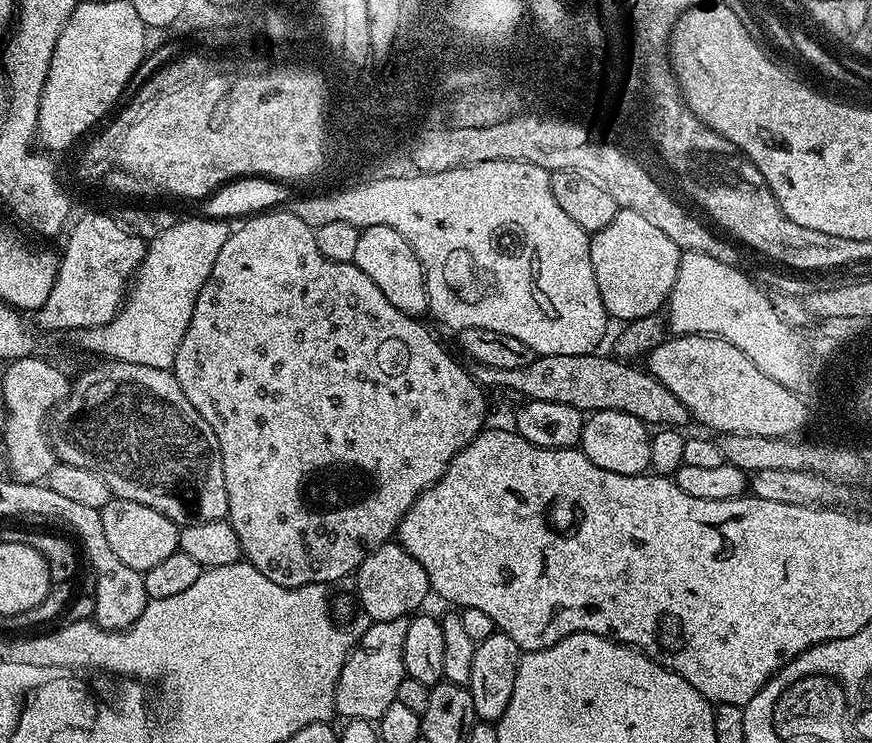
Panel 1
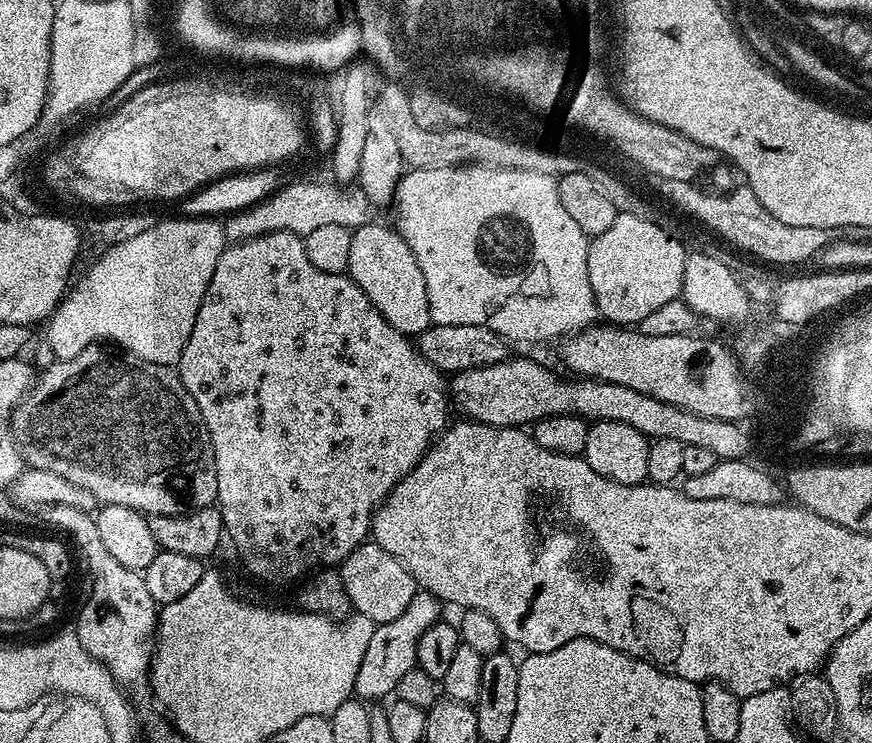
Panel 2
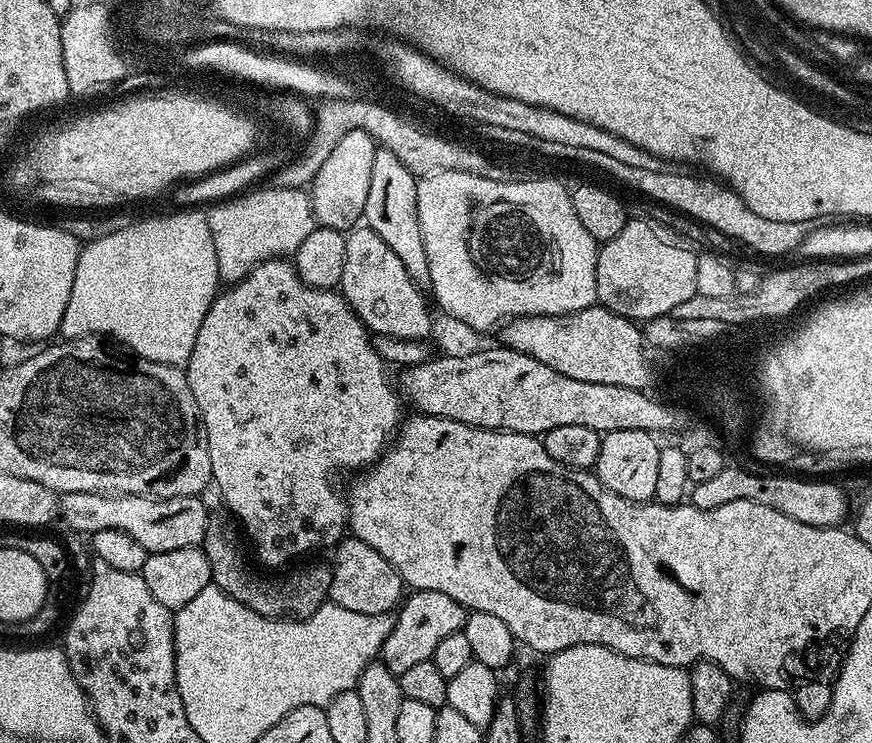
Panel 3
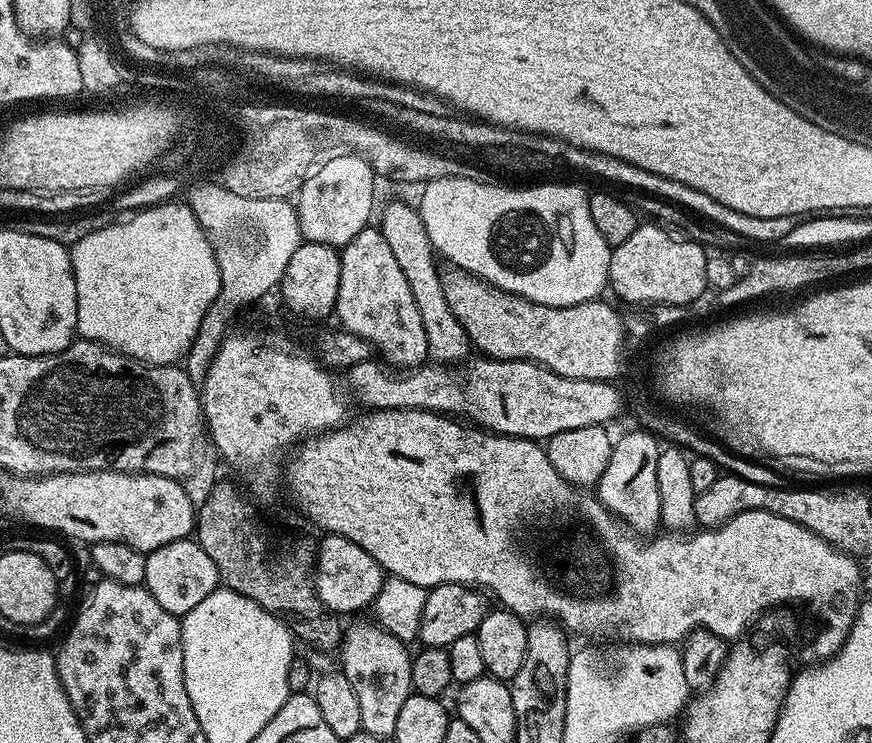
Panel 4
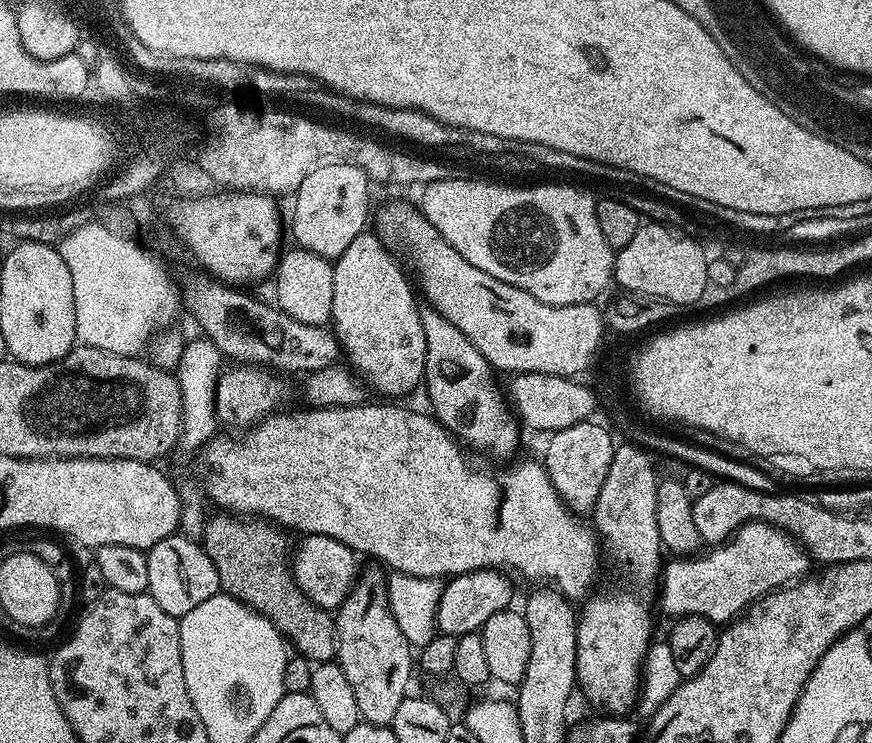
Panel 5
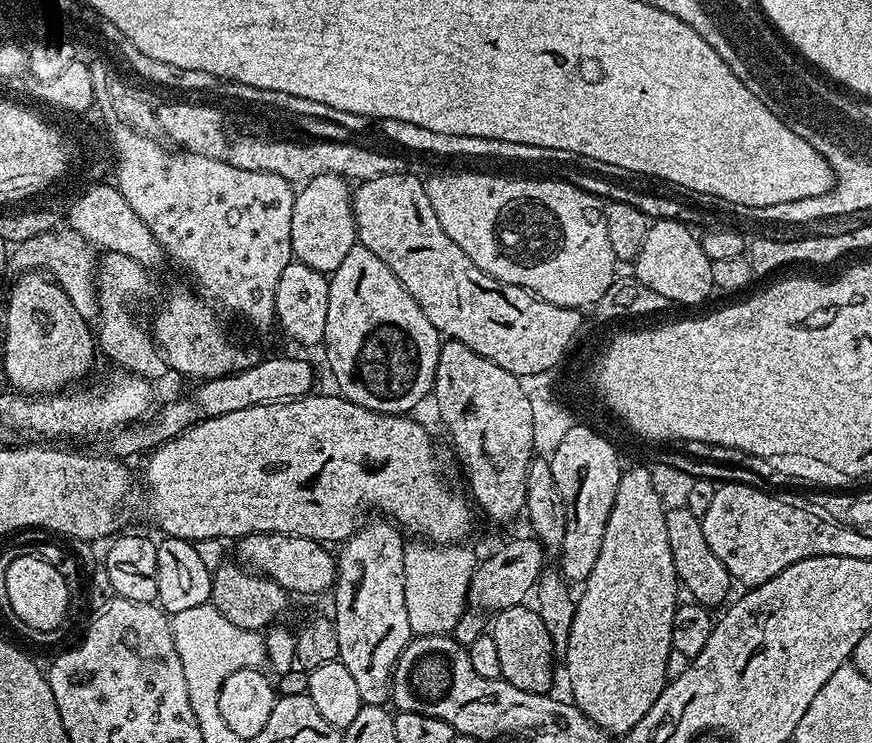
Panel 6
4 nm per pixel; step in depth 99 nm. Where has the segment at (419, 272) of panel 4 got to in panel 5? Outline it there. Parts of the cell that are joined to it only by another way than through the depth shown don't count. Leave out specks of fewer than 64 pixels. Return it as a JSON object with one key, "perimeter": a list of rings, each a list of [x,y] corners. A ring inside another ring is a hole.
{"perimeter":[[[421,305],[419,317],[426,339],[426,366],[422,382],[433,416],[469,449],[512,455],[518,446],[520,424],[494,380],[496,374],[492,365],[478,353],[478,348],[462,330],[438,314],[431,305]]]}

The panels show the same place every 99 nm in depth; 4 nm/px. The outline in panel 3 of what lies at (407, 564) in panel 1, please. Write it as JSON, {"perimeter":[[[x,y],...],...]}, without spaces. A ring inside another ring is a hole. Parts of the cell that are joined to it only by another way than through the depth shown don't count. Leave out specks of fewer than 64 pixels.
{"perimeter":[[[344,538],[335,545],[335,552],[336,557],[330,560],[332,581],[328,591],[332,602],[361,614],[391,613],[401,603],[406,585],[394,566],[390,566],[390,562],[386,562],[378,550],[370,550],[370,546],[361,540]]]}

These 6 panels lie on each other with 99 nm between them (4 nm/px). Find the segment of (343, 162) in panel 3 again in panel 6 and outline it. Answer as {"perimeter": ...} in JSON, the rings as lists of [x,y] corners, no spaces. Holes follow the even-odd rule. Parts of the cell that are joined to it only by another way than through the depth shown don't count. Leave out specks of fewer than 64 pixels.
{"perimeter":[[[322,174],[307,181],[296,192],[294,210],[290,214],[290,246],[299,263],[331,274],[342,266],[346,254],[358,242],[356,219],[352,213],[352,192],[349,181],[342,176]]]}

